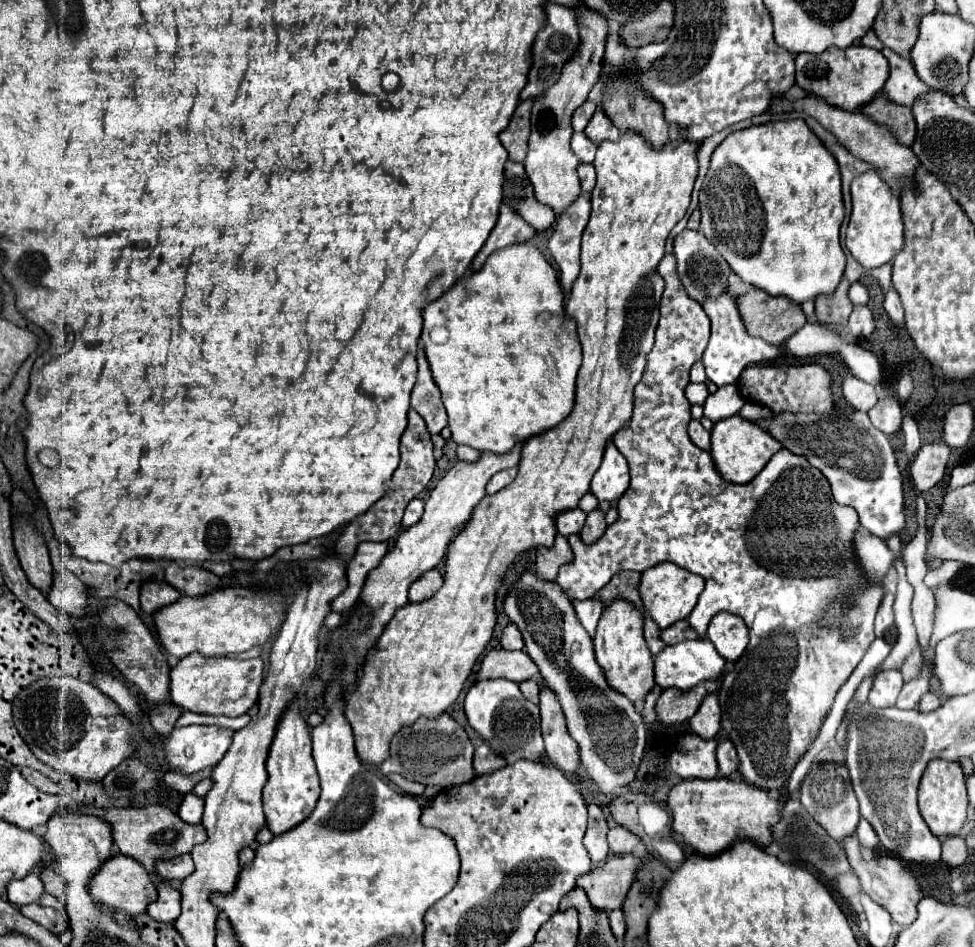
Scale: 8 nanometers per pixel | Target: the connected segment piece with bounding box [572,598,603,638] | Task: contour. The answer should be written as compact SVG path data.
M590 598L584 601L572 602L577 617L588 634L593 638L596 633L596 627L603 611L603 604L598 598Z

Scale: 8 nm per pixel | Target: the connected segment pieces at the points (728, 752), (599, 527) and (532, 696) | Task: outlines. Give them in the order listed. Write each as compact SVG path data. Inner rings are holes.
M717 740L717 764L721 776L731 776L737 770L737 752L731 740Z
M595 508L593 512L587 514L587 522L583 526L583 532L581 532L581 538L585 544L593 544L595 540L599 540L603 536L607 528L607 522L605 522L605 512Z
M533 678L525 680L525 682L519 684L519 688L521 688L521 692L527 700L531 700L533 704L539 702L539 684L537 684L537 680L533 680Z

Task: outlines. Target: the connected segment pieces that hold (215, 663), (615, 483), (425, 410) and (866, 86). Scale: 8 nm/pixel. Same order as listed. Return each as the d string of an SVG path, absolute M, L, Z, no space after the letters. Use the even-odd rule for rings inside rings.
M189 654L171 668L171 700L175 706L211 716L241 716L259 698L259 686L263 682L263 660L239 660L239 658L203 658Z
M613 442L607 444L603 462L591 480L591 492L599 500L619 500L629 486L629 468L623 454Z
M419 348L417 352L417 362L419 362L419 374L417 374L417 384L411 392L411 408L419 412L419 416L425 420L429 434L439 434L447 426L447 412L443 408L441 392L431 376L423 348Z
M851 46L845 50L827 48L823 54L799 54L795 58L795 82L805 92L821 96L827 104L855 112L881 92L889 76L889 64L883 54L867 46Z

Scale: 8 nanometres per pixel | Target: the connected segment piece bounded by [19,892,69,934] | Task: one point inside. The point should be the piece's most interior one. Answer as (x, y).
(48, 911)

